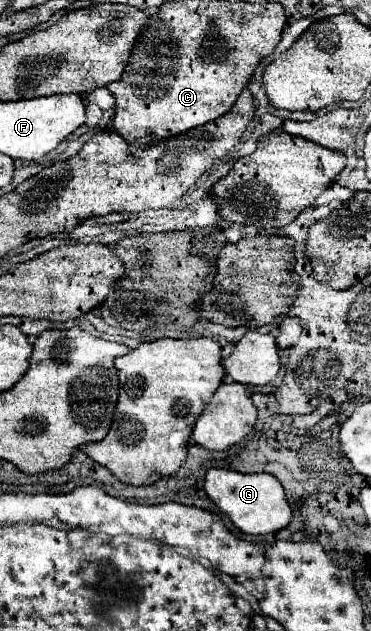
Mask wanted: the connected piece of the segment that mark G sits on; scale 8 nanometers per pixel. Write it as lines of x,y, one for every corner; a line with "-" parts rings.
210,468
206,474
204,490
208,498
230,516
234,526
244,534
270,534
286,528
292,520
292,508
286,500
280,480
272,474
242,474
224,468

